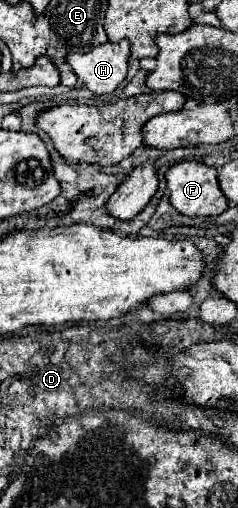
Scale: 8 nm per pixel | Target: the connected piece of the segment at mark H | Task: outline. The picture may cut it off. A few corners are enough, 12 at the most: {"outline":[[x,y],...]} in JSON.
{"outline":[[105,43],[67,63],[87,89],[113,93],[127,77],[129,47]]}

